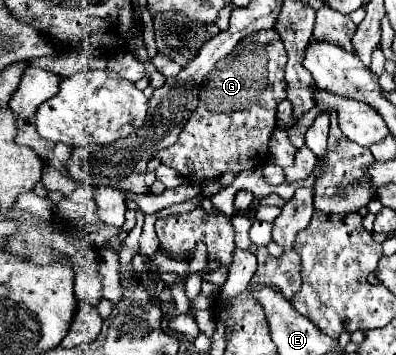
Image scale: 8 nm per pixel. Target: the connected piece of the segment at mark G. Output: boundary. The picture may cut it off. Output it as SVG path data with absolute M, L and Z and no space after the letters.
M275 29L257 31L251 35L251 43L255 47L237 47L207 75L199 95L199 109L193 111L177 143L155 155L187 181L209 181L225 171L247 171L267 161L267 143L277 127L277 105L287 97L287 53Z

